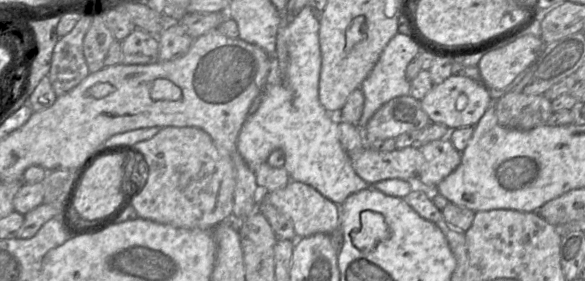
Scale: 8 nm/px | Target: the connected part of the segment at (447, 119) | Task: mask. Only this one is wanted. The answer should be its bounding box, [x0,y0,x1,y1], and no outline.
[420,74,493,130]

